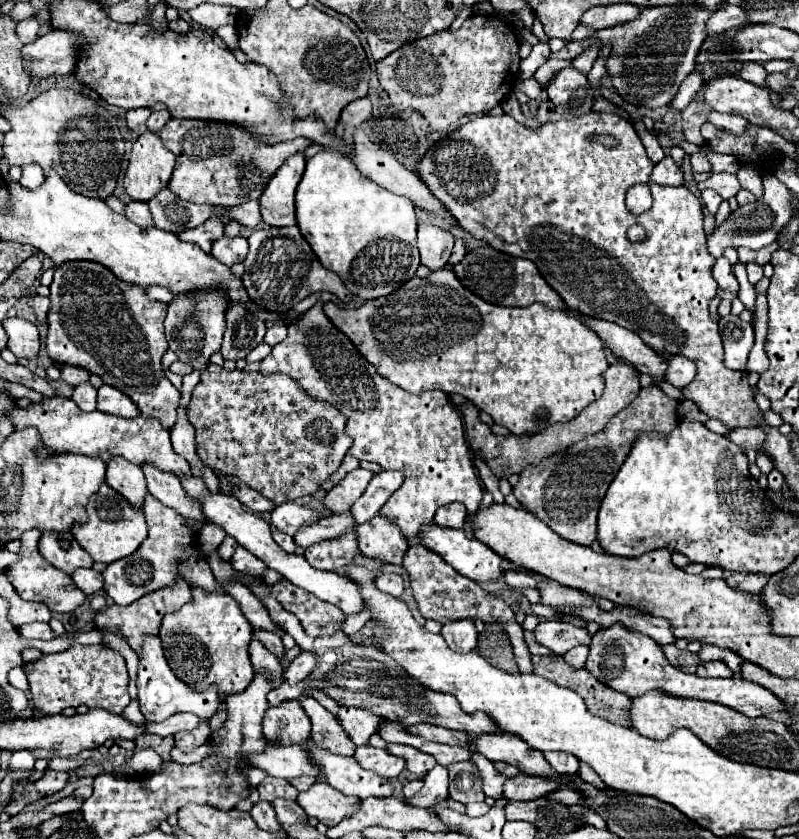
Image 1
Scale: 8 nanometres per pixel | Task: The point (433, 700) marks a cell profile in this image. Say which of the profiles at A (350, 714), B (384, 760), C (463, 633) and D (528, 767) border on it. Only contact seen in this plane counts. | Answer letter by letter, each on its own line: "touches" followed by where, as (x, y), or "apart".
A: touches (363, 708)
B: apart
C: apart
D: touches (488, 733)

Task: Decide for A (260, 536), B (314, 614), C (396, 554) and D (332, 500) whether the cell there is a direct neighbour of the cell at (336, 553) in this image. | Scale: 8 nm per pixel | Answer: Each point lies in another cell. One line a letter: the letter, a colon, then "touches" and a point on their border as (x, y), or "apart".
A: touches (319, 569)
B: apart
C: touches (357, 537)
D: apart

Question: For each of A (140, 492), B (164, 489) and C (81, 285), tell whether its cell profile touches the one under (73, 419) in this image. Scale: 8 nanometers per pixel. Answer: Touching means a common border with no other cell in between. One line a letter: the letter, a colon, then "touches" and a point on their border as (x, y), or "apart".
A: touches (125, 459)
B: touches (162, 470)
C: touches (155, 419)

